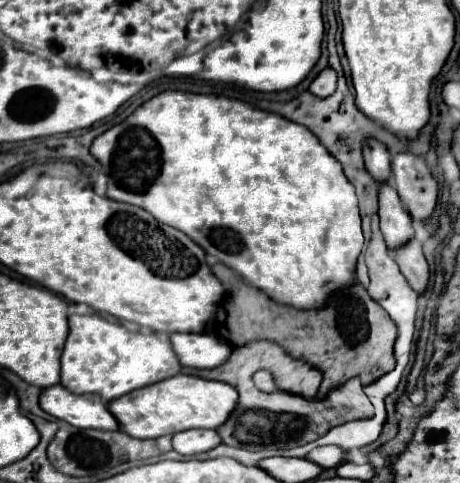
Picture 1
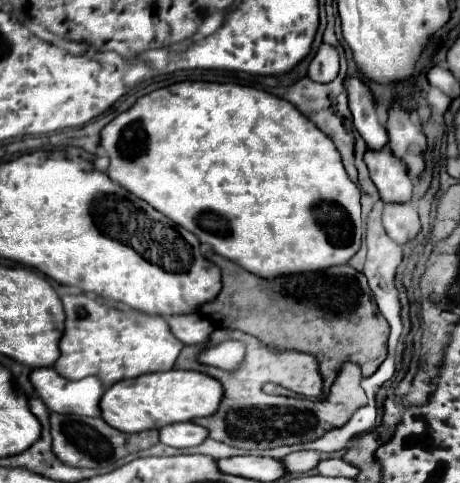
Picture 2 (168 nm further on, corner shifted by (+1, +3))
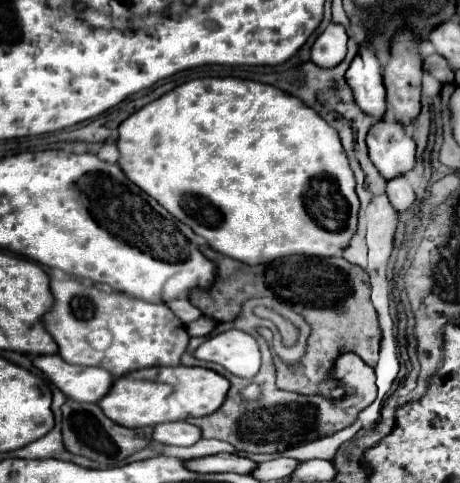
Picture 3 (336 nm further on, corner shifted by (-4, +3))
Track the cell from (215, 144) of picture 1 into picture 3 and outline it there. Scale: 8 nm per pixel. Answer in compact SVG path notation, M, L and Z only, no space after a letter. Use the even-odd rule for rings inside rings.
M206 77L206 79L192 79L172 91L168 91L166 95L162 95L160 99L144 105L140 111L136 111L134 115L130 115L128 119L124 119L118 127L118 151L120 151L120 161L118 165L122 167L122 171L126 173L126 177L138 185L146 195L154 197L162 207L166 207L174 217L182 219L186 225L190 225L190 229L194 229L194 233L198 233L200 237L204 237L212 249L238 259L242 263L248 265L260 265L260 263L268 263L280 257L288 257L288 255L312 255L312 257L336 257L340 255L350 239L354 237L356 229L358 229L358 209L360 209L360 199L356 195L356 181L354 181L354 173L348 165L346 159L346 151L340 143L338 131L332 129L314 109L306 107L300 99L272 87L272 85L264 85L264 83L256 83L256 81L246 81L246 79L238 79L238 77Z

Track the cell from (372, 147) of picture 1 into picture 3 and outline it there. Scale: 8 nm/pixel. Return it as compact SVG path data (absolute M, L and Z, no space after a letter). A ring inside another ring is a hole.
M360 47L350 69L346 71L346 83L354 93L356 105L374 121L386 119L384 85L380 75L380 63L372 51Z

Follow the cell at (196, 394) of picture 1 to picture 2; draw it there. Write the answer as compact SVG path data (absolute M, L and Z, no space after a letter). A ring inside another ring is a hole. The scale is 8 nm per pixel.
M165 371L139 375L111 385L101 397L101 417L119 431L139 433L141 429L161 429L163 425L209 417L223 397L221 383L199 371ZM149 425L149 427L141 427Z

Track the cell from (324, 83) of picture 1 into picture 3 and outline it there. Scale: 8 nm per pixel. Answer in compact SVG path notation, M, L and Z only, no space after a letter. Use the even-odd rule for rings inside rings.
M330 23L312 45L312 63L322 69L332 69L346 57L346 31L342 25Z

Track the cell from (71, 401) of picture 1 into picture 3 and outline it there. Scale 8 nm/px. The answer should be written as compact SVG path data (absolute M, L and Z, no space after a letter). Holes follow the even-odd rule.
M58 355L34 357L34 367L40 369L70 401L98 403L112 387L112 375L106 369L82 369L66 365Z

